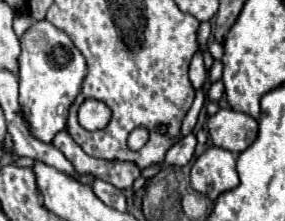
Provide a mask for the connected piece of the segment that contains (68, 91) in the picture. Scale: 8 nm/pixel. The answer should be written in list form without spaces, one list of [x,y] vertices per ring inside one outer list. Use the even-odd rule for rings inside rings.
[[[35,21],[21,37],[19,55],[19,107],[31,135],[43,143],[67,127],[67,111],[85,77],[85,59],[71,39],[49,21]]]

